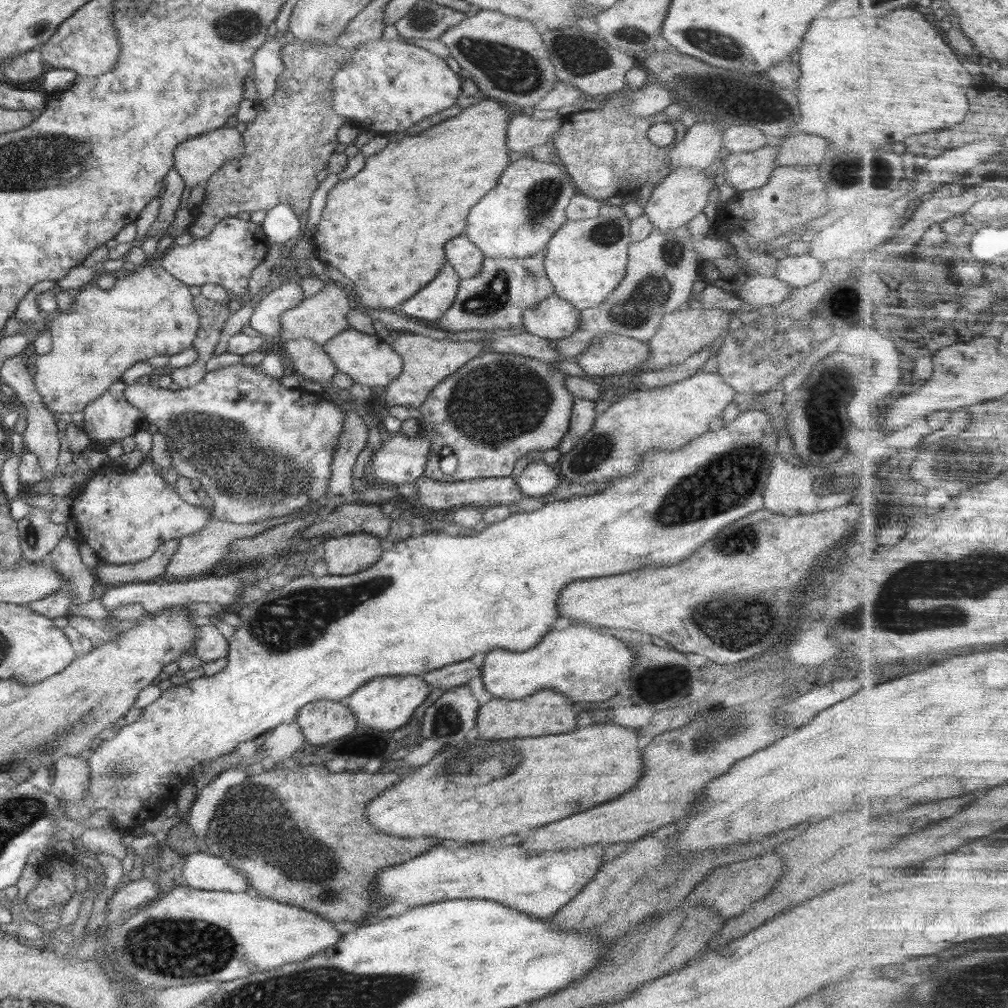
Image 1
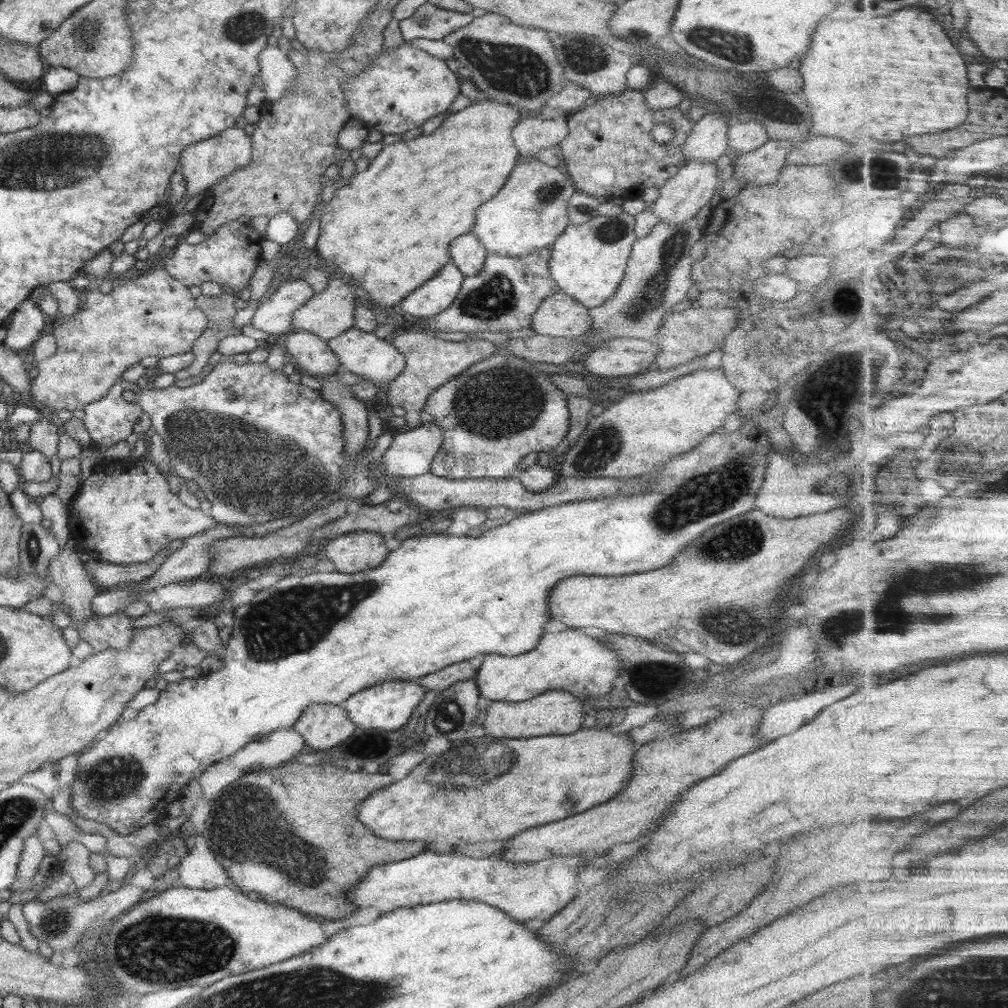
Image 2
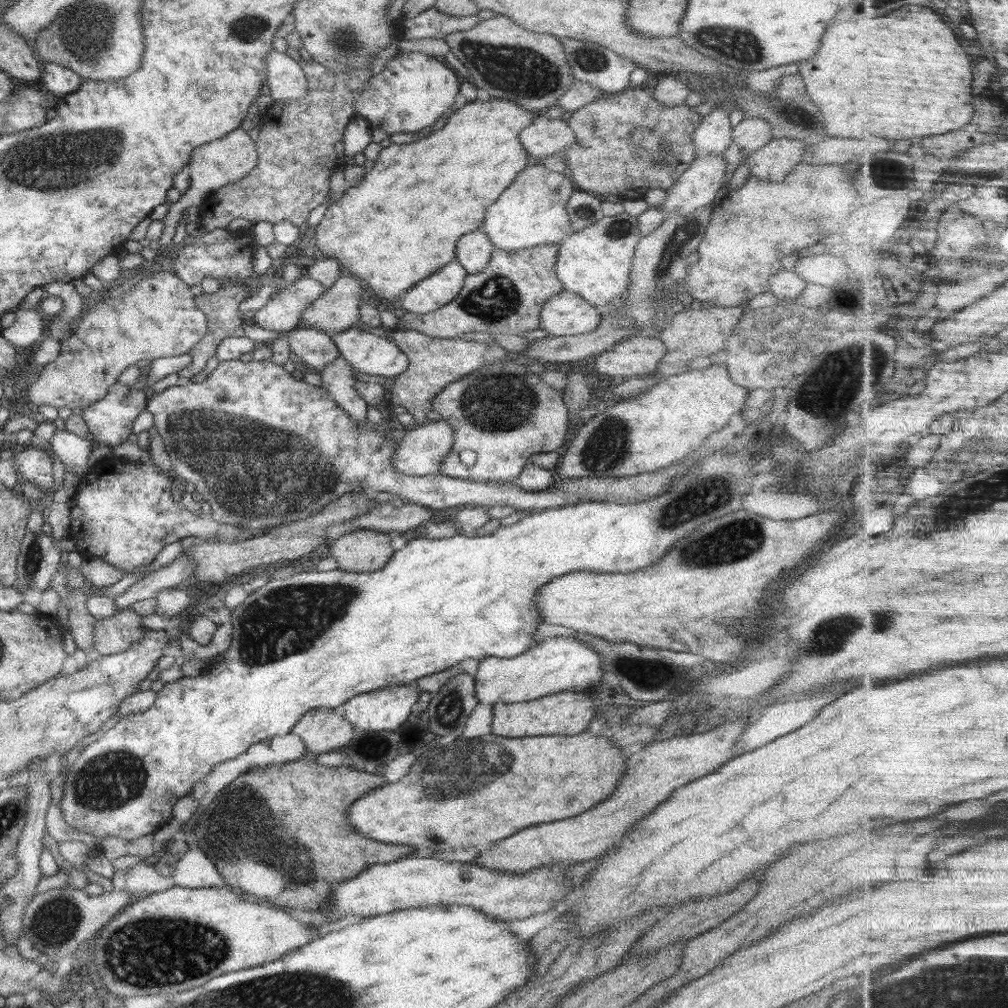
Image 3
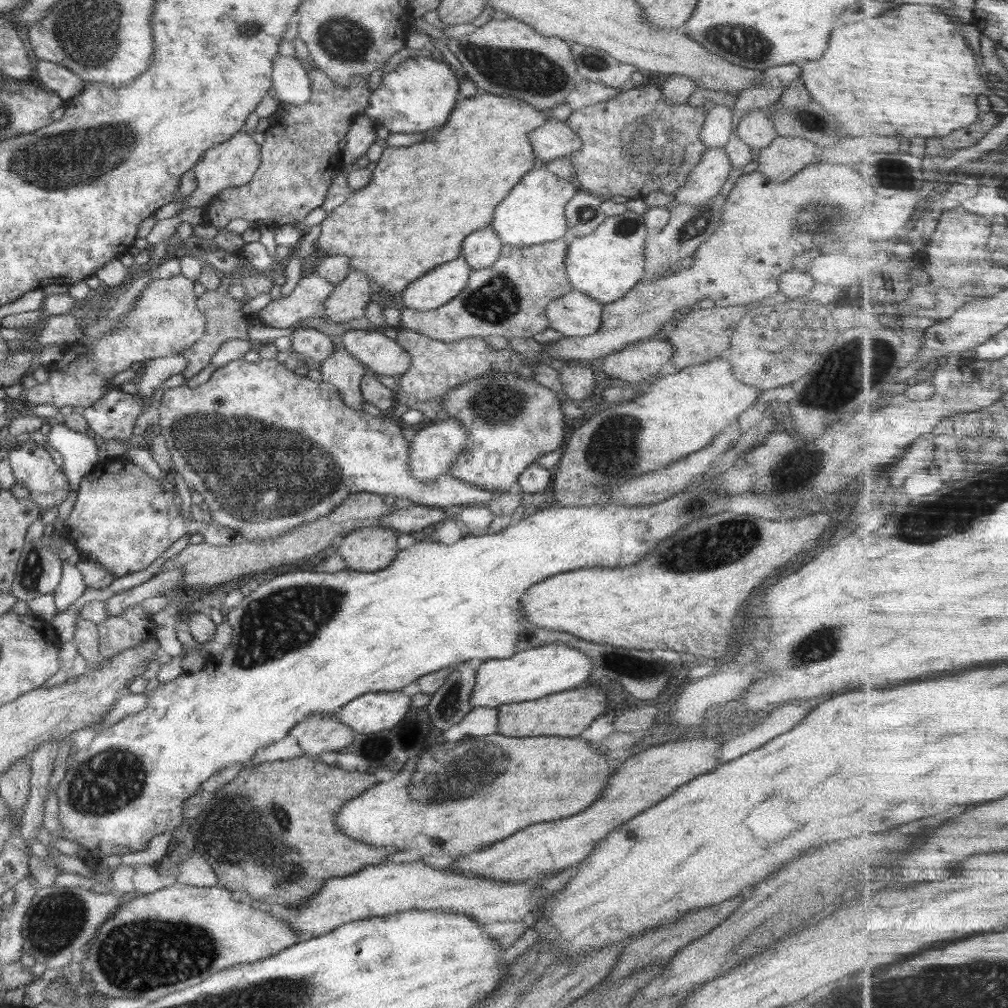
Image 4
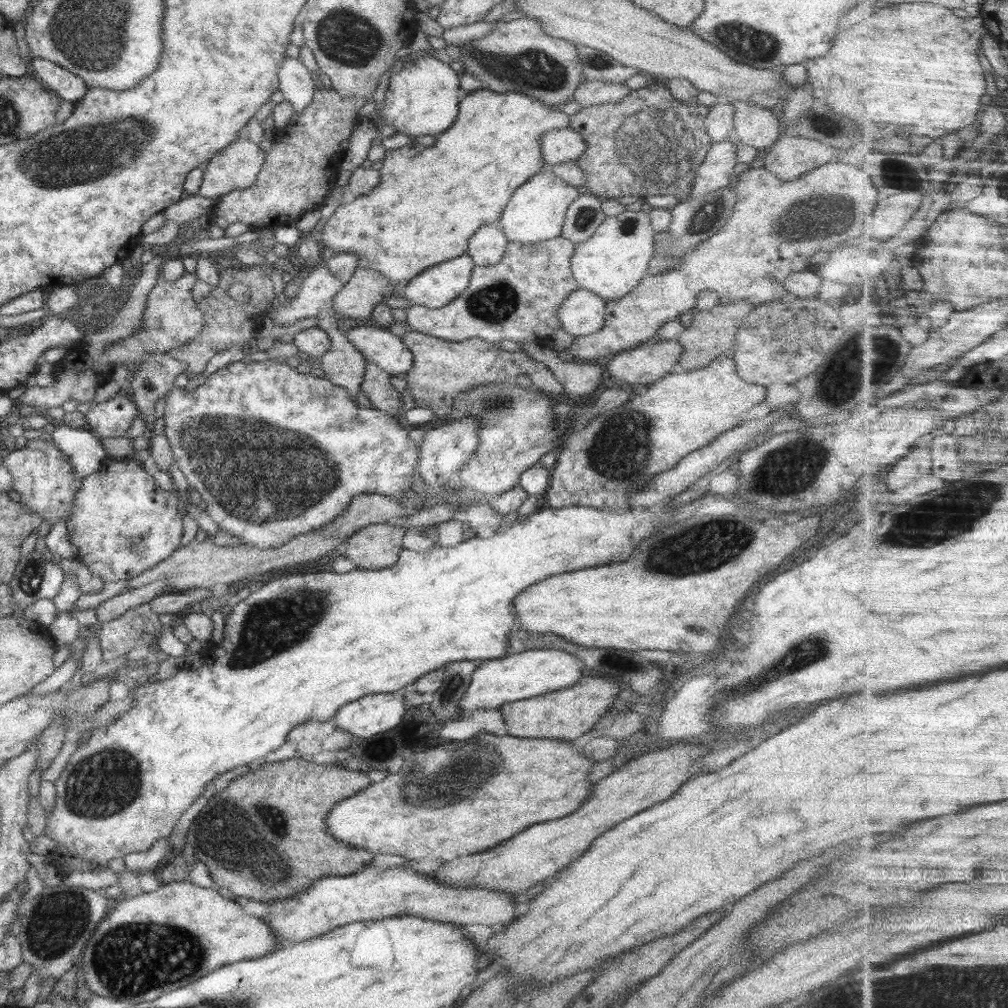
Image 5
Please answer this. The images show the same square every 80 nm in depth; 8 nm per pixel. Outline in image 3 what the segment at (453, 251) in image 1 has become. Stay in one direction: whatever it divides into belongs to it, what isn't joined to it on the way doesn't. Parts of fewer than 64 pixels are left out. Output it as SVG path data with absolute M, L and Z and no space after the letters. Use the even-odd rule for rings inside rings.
M482 229L462 236L456 245L456 259L466 269L466 274L484 271L496 248Z

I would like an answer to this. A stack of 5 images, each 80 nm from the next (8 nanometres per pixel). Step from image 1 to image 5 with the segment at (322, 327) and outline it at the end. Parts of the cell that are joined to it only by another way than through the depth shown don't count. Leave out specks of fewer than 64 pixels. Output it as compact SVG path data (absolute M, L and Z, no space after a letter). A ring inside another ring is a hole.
M356 267L348 283L344 283L340 293L332 301L334 314L339 319L357 319L368 322L376 305L384 296L393 295L398 290L376 270Z

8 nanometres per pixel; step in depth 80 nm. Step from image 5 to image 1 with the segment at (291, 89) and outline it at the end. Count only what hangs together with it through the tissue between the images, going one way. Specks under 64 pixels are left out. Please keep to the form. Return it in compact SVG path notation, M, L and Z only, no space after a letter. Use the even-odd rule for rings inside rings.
M272 40L266 41L253 54L252 70L258 101L274 96L278 77L284 73L280 51L281 45L276 40Z

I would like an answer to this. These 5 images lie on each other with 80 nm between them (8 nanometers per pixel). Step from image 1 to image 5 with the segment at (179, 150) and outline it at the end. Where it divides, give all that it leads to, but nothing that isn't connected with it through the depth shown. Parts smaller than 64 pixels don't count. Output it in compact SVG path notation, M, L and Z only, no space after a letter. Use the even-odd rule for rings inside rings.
M241 135L224 150L217 152L204 165L203 181L198 195L204 198L219 200L225 194L236 189L244 189L252 186L259 175L265 161L266 151L260 148L260 144L253 143Z

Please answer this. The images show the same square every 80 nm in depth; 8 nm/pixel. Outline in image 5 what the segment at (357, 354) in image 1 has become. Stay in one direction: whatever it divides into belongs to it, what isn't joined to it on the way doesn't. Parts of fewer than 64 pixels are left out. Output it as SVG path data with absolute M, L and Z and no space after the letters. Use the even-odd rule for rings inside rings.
M365 322L348 329L345 334L365 360L373 362L390 376L407 373L413 368L413 354L388 328Z

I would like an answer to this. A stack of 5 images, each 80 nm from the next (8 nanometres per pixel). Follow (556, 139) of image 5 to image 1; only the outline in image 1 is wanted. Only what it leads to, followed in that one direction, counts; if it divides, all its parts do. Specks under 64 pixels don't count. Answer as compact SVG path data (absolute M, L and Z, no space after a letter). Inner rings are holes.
M530 111L512 117L506 133L508 148L529 155L533 146L546 144L560 130L563 119L560 114L553 119L535 119Z

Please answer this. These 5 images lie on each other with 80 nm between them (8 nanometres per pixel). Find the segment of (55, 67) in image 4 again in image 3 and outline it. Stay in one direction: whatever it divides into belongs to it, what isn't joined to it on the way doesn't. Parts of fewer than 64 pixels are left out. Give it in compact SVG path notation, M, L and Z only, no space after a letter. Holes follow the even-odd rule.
M46 62L40 77L46 90L59 99L76 92L83 81L76 72L52 62Z

